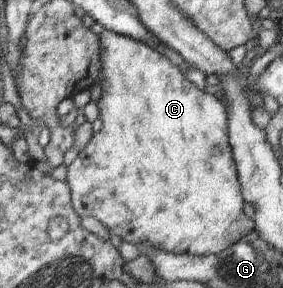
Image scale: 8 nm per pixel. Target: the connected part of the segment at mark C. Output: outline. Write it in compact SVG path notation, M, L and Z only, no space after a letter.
M110 30L99 34L101 41L100 63L103 67L102 93L96 101L99 108L99 117L103 122L103 128L99 133L93 133L85 149L79 152L77 158L67 168L67 180L71 191L71 206L77 216L92 217L100 221L112 234L120 237L128 243L148 242L158 249L169 251L169 253L190 254L197 256L217 255L233 246L239 239L245 238L251 231L256 229L253 219L245 215L243 207L245 199L241 194L241 183L237 176L235 159L229 137L227 137L227 113L223 103L213 95L213 91L204 89L200 91L197 87L182 75L181 71L173 65L162 53L155 51L146 44L133 39L118 35Z

